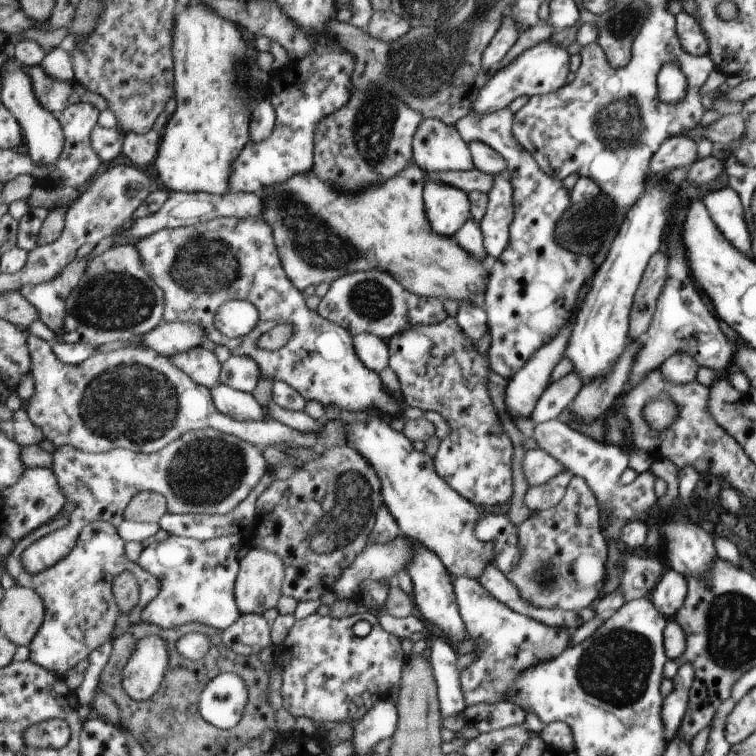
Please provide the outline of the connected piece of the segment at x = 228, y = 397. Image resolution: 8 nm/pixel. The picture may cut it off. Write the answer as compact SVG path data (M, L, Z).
M220 382L210 390L213 403L219 412L241 422L259 422L265 418L264 407L252 393L229 388Z

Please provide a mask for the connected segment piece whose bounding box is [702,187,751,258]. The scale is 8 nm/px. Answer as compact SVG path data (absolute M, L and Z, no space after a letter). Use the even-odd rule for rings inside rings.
M733 188L713 190L708 192L702 200L717 228L724 234L725 240L729 240L733 248L737 248L739 252L750 258L751 242L749 242L742 206L739 204L739 196L733 192Z

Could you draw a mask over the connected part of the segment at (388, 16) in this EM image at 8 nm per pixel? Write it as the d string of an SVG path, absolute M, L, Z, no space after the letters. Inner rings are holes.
M390 10L373 11L369 22L367 22L367 34L374 40L391 43L403 36L409 29L411 24L409 20L399 18L397 14L393 14Z

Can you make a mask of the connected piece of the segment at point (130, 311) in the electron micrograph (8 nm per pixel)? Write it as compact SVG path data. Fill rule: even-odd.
M120 242L115 247L111 248L109 252L101 254L93 258L93 262L87 266L87 274L81 278L79 286L71 292L69 300L67 300L67 318L65 318L65 332L59 332L55 335L53 340L57 340L59 343L81 343L81 344L93 344L93 346L103 346L103 344L113 344L113 342L127 342L132 340L135 336L144 336L147 332L151 332L153 327L158 326L163 321L164 310L164 292L155 283L152 276L149 276L148 270L145 268L145 260L141 258L141 250L137 248L137 242Z

